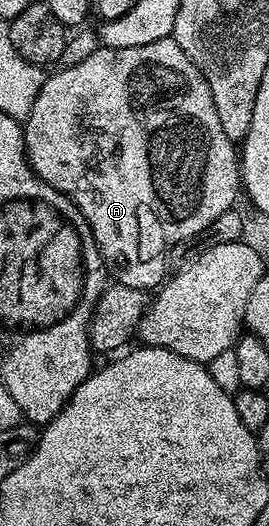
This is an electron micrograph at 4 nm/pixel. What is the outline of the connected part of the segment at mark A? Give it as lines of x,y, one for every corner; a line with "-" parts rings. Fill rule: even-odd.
171,37
161,39
157,43
145,43
145,47
121,47
108,49
101,47
89,55
89,59
81,59
81,63
63,65
56,68
55,74
44,80
41,91
22,122
23,148
27,150
27,163
45,183
49,183
57,191
69,198
85,215
89,227
93,231
93,239
103,256
104,266
118,284
125,287
154,290
162,286
167,269
167,250
179,241
188,241
196,237
217,215
225,215
225,211
236,208
235,200
241,197
241,157
237,152
236,142
225,135
221,127
221,119
217,119
217,107
213,107
213,95
209,91
209,83
203,78
203,72
195,66
181,51
181,47

